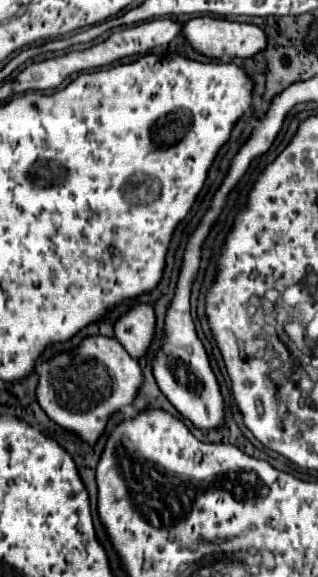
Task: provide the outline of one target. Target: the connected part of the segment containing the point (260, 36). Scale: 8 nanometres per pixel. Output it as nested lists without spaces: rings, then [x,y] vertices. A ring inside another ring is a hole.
[[[198,16],[184,24],[182,32],[188,42],[210,58],[250,58],[258,52],[264,52],[268,46],[268,38],[256,24],[242,24],[242,22],[230,22],[226,18],[214,18],[214,16]]]

